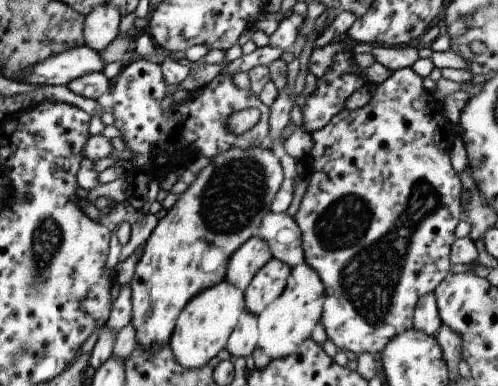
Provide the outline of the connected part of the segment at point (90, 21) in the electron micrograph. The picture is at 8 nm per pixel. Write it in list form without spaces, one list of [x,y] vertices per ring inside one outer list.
[[[104,5],[96,7],[85,16],[83,35],[85,44],[102,52],[119,34],[121,14],[116,7]]]

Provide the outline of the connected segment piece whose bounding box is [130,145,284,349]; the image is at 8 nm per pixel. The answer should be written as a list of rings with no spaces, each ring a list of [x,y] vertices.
[[[230,147],[225,152],[221,152],[217,157],[211,158],[209,163],[195,176],[195,180],[188,185],[188,188],[184,192],[180,193],[174,206],[167,210],[166,215],[160,219],[155,228],[153,228],[152,233],[147,239],[145,245],[143,246],[144,252],[139,258],[137,265],[135,267],[135,273],[131,280],[131,299],[133,302],[133,311],[131,312],[131,323],[134,325],[136,334],[136,342],[140,343],[143,347],[147,349],[157,349],[161,347],[164,343],[168,343],[170,337],[172,336],[178,315],[182,312],[182,309],[190,302],[191,298],[194,298],[199,292],[205,291],[208,287],[211,287],[210,280],[208,280],[208,272],[212,270],[205,270],[202,268],[202,259],[204,259],[204,254],[209,248],[218,248],[222,252],[226,252],[229,257],[235,250],[238,250],[250,237],[254,237],[257,234],[257,230],[260,228],[262,219],[271,212],[271,204],[274,202],[274,197],[279,191],[283,181],[283,168],[281,165],[281,160],[274,154],[272,149],[268,147],[250,147],[243,148],[240,147]]]

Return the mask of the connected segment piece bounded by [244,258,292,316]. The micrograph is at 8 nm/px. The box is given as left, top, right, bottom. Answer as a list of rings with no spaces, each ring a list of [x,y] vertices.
[[[270,259],[245,288],[245,308],[258,316],[284,292],[291,272],[289,264]]]

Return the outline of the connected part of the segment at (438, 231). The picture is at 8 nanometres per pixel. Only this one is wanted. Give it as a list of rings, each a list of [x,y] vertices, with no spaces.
[[[408,67],[394,71],[386,81],[380,83],[372,100],[366,106],[354,110],[345,108],[334,116],[323,129],[315,130],[311,134],[314,146],[306,158],[310,170],[310,185],[299,210],[293,217],[302,233],[305,263],[321,276],[326,287],[320,322],[327,332],[327,338],[336,344],[338,350],[345,348],[357,355],[363,352],[372,354],[382,352],[396,335],[414,328],[413,314],[417,302],[421,296],[434,291],[450,273],[451,246],[457,239],[454,230],[465,218],[464,210],[461,208],[463,186],[450,158],[450,140],[456,135],[457,130],[457,126],[446,118],[444,104],[432,92],[424,88],[423,78],[412,67]]]

